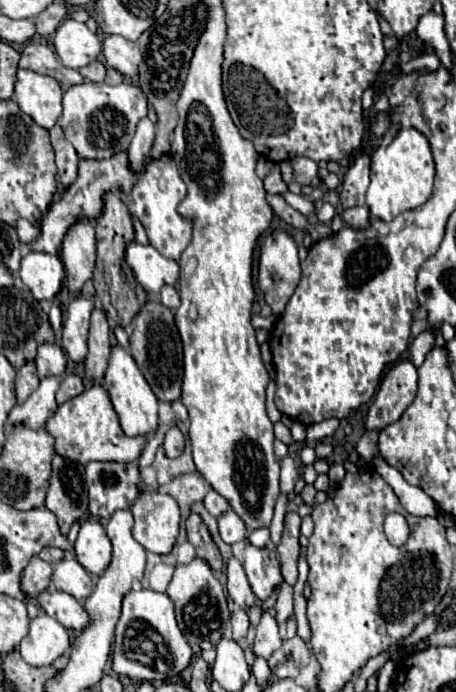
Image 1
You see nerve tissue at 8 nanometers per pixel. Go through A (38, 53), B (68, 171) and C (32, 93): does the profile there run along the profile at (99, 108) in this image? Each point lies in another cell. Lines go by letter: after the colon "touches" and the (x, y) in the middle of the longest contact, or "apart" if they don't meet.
A: touches (74, 84)
B: touches (69, 141)
C: touches (61, 105)

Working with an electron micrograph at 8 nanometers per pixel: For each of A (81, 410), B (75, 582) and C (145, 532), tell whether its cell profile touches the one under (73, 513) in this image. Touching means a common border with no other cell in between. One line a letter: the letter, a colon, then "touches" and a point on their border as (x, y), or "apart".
A: touches (69, 459)
B: apart
C: apart

